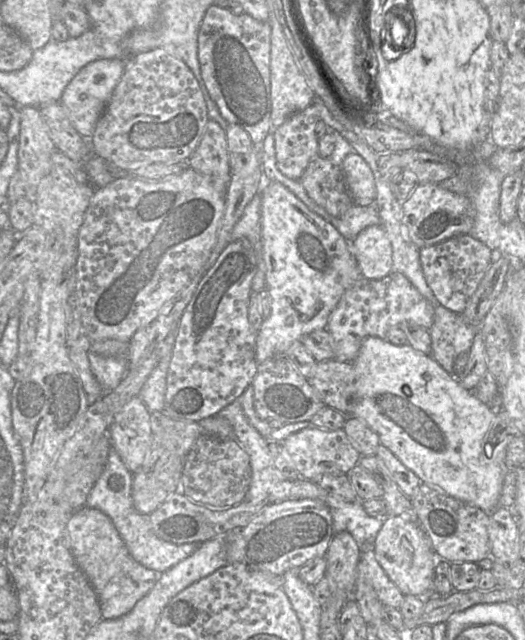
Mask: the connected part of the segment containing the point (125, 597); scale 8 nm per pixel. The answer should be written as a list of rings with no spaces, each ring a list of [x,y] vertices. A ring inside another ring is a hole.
[[[80,508],[70,517],[67,532],[71,553],[97,594],[103,619],[127,614],[155,585],[159,573],[132,558],[112,520],[101,510]]]

